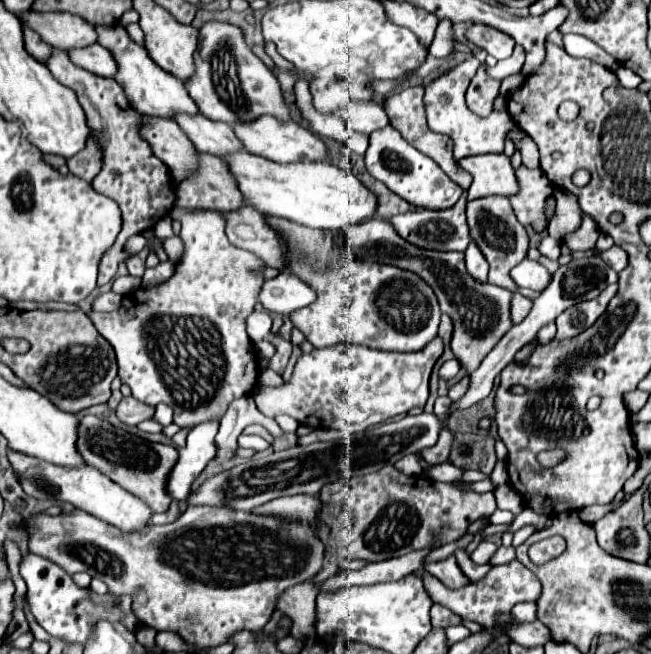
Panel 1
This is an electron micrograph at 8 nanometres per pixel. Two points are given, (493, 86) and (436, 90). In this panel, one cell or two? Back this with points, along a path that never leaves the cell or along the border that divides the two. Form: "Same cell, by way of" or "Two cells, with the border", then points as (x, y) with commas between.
Two cells, with the border (481, 63), (465, 93), (465, 101), (468, 108), (474, 114), (481, 116), (481, 118), (487, 118), (493, 111)

